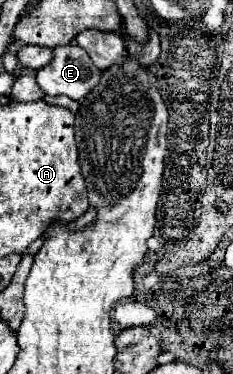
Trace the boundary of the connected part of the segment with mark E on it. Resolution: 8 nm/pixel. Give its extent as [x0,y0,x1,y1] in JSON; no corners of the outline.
[36,44,100,100]

